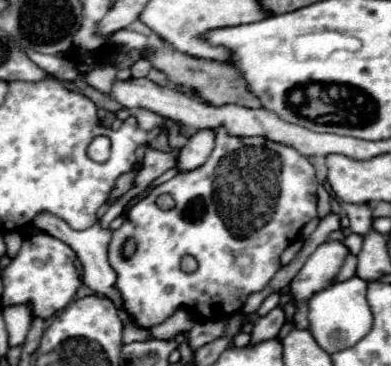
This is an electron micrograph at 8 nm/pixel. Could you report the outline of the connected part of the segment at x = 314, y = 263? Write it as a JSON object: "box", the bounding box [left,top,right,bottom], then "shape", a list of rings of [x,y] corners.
{"box":[290,241,348,329],"shape":[[[326,241],[316,249],[310,259],[304,263],[300,273],[294,277],[290,285],[290,295],[296,305],[294,313],[294,327],[296,329],[308,329],[308,299],[322,291],[324,287],[332,285],[340,267],[344,265],[344,259],[348,257],[348,249],[344,243],[338,241]]]}

